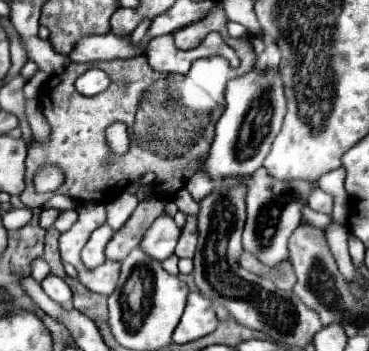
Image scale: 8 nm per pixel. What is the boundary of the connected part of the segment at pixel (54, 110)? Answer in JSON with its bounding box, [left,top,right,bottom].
[20,56,224,208]

